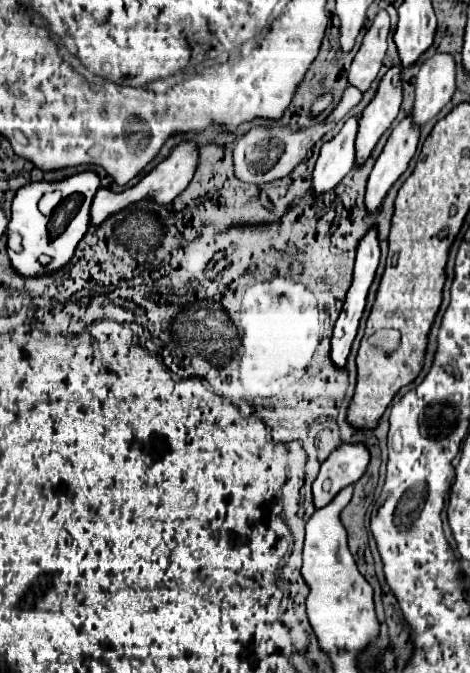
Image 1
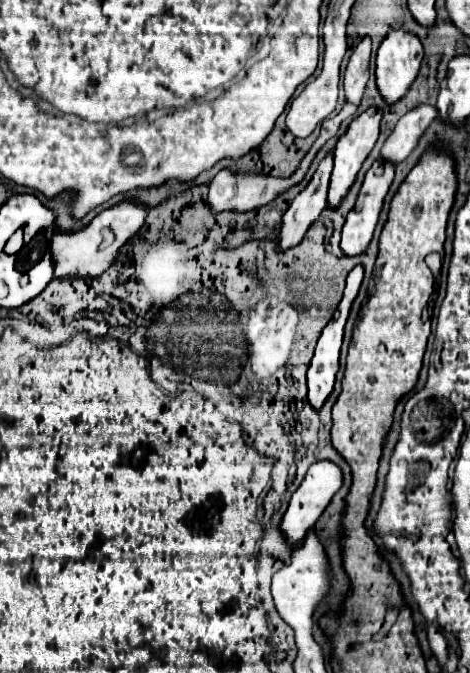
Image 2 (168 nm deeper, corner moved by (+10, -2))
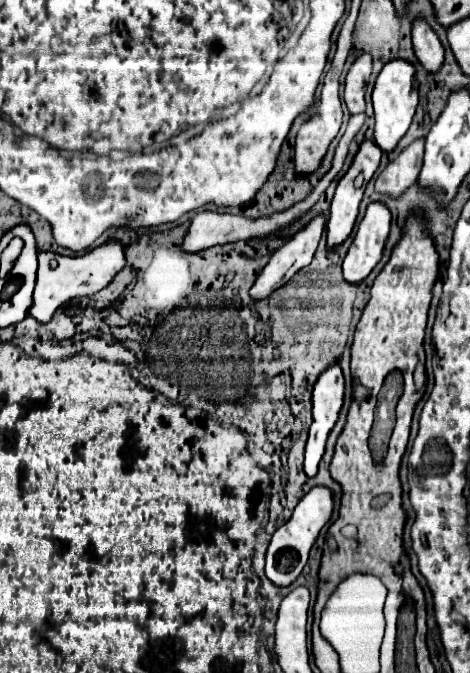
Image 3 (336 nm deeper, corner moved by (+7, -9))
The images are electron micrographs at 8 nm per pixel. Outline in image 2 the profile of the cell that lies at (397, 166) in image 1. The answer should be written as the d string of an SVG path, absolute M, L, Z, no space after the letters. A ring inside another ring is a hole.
M377 159L369 173L365 175L357 203L353 211L347 215L341 233L341 249L347 257L355 257L367 251L373 239L379 213L383 209L385 195L391 187L393 173L395 173L393 165L385 165L381 159Z

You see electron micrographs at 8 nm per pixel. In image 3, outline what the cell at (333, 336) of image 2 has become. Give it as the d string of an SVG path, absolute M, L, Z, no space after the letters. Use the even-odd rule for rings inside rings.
M338 360L332 362L316 380L312 392L312 416L314 422L310 426L310 436L306 444L304 472L306 476L314 476L318 470L318 462L324 454L326 438L332 426L338 420L338 412L342 408L344 398L344 378Z

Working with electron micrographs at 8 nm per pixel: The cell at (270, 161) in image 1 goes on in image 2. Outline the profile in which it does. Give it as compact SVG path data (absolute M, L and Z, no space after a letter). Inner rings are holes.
M345 103L345 107L335 115L335 117L331 117L331 119L327 119L327 121L323 121L323 125L321 125L321 135L319 135L319 139L315 141L315 145L311 147L311 151L309 151L309 155L301 161L301 167L299 167L299 171L295 173L295 175L291 175L289 179L275 179L275 177L263 177L263 175L233 175L231 171L221 171L213 181L211 181L211 185L209 185L209 195L207 195L207 203L209 203L209 207L211 207L211 211L213 213L221 213L221 211L235 211L235 213L247 213L247 211L253 211L253 209L257 209L257 207L263 207L263 205L267 205L269 201L273 201L275 197L279 197L281 193L285 193L287 189L291 189L293 185L297 185L297 183L301 183L301 179L305 177L305 173L307 173L307 169L309 169L309 165L311 165L311 159L313 159L313 155L327 143L325 141L325 129L339 129L341 127L341 117L345 117L345 113L349 113L349 109L357 109L355 105L351 105L351 103Z

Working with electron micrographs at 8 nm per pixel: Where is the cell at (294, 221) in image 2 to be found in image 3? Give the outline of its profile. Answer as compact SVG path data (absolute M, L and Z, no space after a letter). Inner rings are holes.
M320 212L302 230L298 230L292 238L288 238L280 248L276 248L268 264L258 274L254 286L250 288L250 296L254 300L270 296L276 288L284 286L300 268L308 266L312 262L324 226L326 226L326 212Z

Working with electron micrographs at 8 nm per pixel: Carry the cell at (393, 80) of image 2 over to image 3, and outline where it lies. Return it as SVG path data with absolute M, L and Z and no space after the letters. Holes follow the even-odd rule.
M390 60L384 64L382 72L376 78L376 86L372 92L374 114L376 114L376 132L374 142L384 150L390 152L396 148L398 140L406 134L412 116L418 106L418 80L416 80L416 66L408 60Z

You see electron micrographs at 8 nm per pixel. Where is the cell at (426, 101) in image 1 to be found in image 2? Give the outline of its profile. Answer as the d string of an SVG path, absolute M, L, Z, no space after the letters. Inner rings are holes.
M419 105L417 109L401 117L395 131L387 137L381 149L381 159L393 165L399 165L401 161L405 161L411 155L411 151L417 147L421 135L429 129L435 117L437 117L437 109L431 105Z

